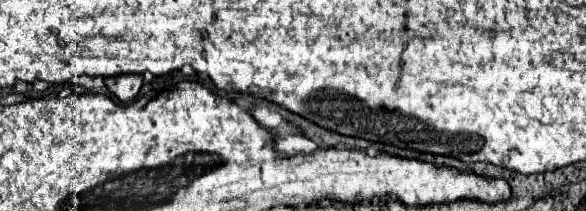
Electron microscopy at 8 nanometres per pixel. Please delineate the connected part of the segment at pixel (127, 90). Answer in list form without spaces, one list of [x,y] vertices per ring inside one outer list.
[[[128,73],[128,75],[114,75],[114,77],[106,77],[106,87],[110,93],[114,93],[120,101],[128,103],[132,101],[140,87],[142,87],[142,75],[136,73]]]

